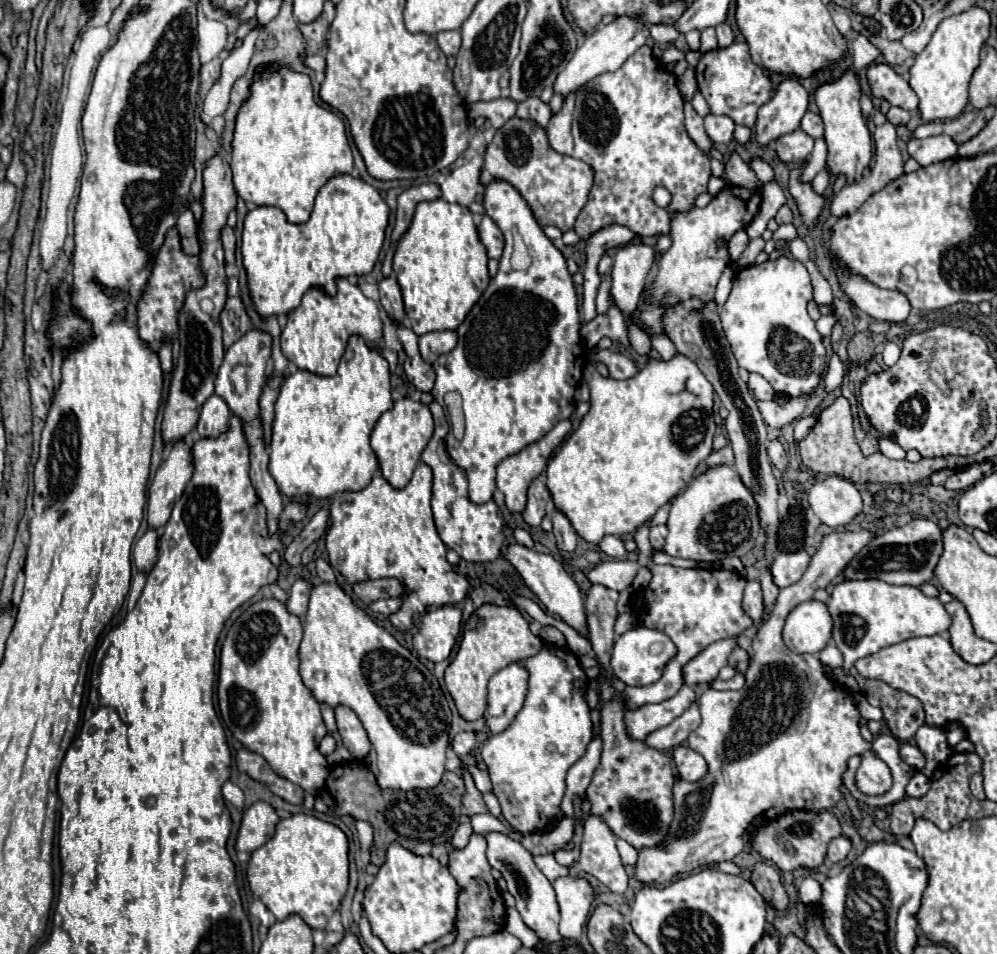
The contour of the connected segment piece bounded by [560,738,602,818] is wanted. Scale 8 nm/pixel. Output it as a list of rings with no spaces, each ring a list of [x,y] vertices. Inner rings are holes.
[[[596,738],[590,742],[586,754],[568,770],[568,776],[566,776],[566,794],[562,798],[562,818],[570,816],[574,806],[572,806],[572,800],[574,796],[582,796],[592,780],[592,774],[594,774],[594,768],[598,766],[598,760],[600,760],[600,754],[602,754],[602,740]]]

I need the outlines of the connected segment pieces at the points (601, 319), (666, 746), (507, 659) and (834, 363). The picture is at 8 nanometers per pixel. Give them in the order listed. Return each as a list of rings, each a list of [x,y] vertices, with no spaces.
[[[610,306],[610,310],[606,314],[596,316],[594,320],[582,324],[580,336],[586,344],[586,348],[596,348],[598,340],[604,336],[608,336],[614,342],[620,342],[622,346],[630,346],[628,326],[626,326],[624,314],[616,306]]]
[[[690,704],[690,708],[678,716],[676,720],[672,720],[668,726],[660,728],[658,732],[652,732],[646,738],[646,744],[656,748],[656,750],[672,750],[680,744],[686,742],[688,734],[694,732],[700,724],[700,712],[698,712],[698,704]]]
[[[482,604],[472,612],[468,622],[464,624],[462,642],[458,646],[456,658],[448,664],[444,672],[446,688],[454,698],[458,714],[464,720],[478,720],[486,710],[486,686],[492,674],[502,670],[504,666],[536,656],[544,648],[542,640],[534,636],[528,628],[526,618],[514,606],[496,606]]]
[[[832,356],[830,364],[828,364],[826,380],[824,380],[824,388],[826,388],[826,392],[836,390],[836,388],[842,384],[842,378],[844,378],[844,364],[840,362],[838,356]]]

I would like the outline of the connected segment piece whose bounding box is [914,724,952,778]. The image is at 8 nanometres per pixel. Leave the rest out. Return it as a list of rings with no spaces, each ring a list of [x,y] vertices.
[[[924,724],[922,728],[918,728],[914,740],[916,740],[916,746],[920,748],[920,752],[926,756],[926,764],[920,772],[930,778],[934,774],[934,770],[940,764],[944,764],[952,754],[946,734],[940,728],[932,728],[932,726]]]

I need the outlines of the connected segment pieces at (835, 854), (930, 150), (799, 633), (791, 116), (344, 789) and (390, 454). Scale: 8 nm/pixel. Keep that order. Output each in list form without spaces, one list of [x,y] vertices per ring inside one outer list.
[[[842,834],[842,836],[838,836],[838,838],[834,838],[834,840],[830,842],[830,846],[828,846],[828,858],[830,858],[832,862],[842,862],[842,860],[848,856],[850,848],[852,848],[850,838]]]
[[[946,134],[930,136],[930,138],[924,138],[924,140],[912,138],[908,142],[908,154],[920,166],[930,166],[930,164],[942,162],[942,160],[950,160],[950,158],[956,156],[956,150],[958,150],[956,142]]]
[[[824,602],[798,604],[786,618],[784,642],[792,652],[816,654],[832,638],[832,616]]]
[[[784,78],[774,96],[758,110],[756,138],[760,144],[778,140],[780,136],[800,128],[800,120],[808,110],[810,94],[796,78]]]
[[[348,762],[330,768],[326,780],[330,794],[336,800],[336,812],[348,814],[354,820],[366,820],[374,828],[374,846],[370,852],[372,864],[380,866],[384,862],[386,848],[398,842],[406,850],[426,856],[436,844],[444,844],[458,828],[460,820],[460,798],[464,794],[464,784],[456,776],[446,776],[438,788],[430,790],[382,790],[376,784],[374,774],[362,762]]]
[[[412,398],[396,400],[394,408],[380,416],[380,420],[374,426],[370,444],[378,456],[380,470],[384,474],[384,478],[394,488],[404,488],[410,482],[412,472],[414,472],[414,468],[420,460],[420,454],[426,448],[432,432],[434,432],[434,422],[432,422],[432,414],[430,414],[428,404],[414,402]]]

